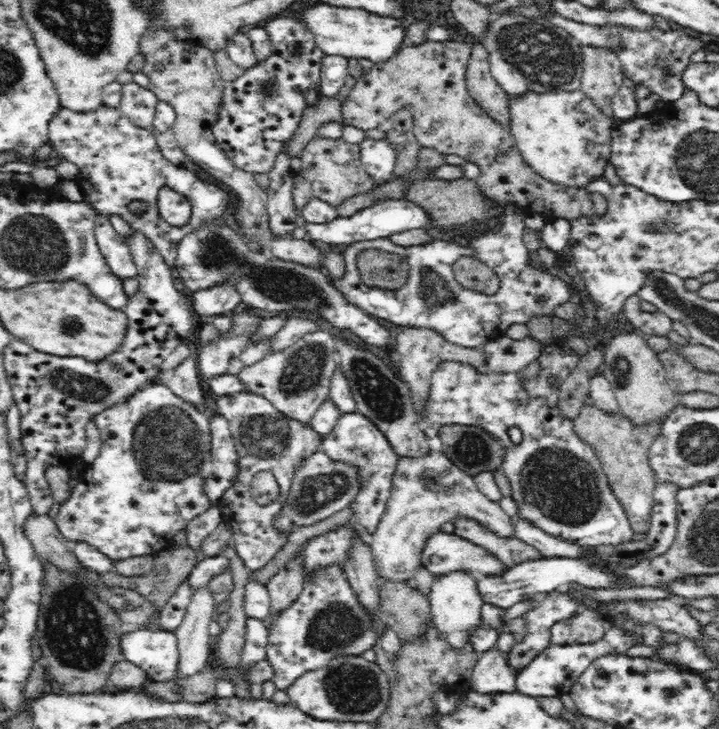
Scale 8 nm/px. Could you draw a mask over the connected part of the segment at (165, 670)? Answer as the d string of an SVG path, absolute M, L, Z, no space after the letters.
M138 630L124 635L121 649L125 658L140 666L151 681L170 681L179 662L178 642L175 632Z

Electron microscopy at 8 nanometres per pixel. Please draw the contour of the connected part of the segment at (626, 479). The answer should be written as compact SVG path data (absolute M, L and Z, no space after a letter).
M587 398L581 408L581 414L572 421L572 433L596 453L596 458L607 477L609 488L627 511L636 533L646 534L651 527L650 507L657 483L652 469L648 467L646 452L654 438L660 434L669 414L670 412L664 414L660 420L652 420L652 422L637 425L620 410L608 413L596 407Z

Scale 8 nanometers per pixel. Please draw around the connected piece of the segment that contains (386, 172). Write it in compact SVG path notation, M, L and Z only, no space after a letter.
M365 139L359 144L360 161L376 182L391 178L400 162L400 154L390 141Z

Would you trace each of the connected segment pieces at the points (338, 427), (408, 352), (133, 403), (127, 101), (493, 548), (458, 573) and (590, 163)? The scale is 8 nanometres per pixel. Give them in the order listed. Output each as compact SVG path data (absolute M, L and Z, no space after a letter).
M358 412L341 413L331 435L321 442L319 450L325 452L332 461L354 469L358 477L359 490L348 508L351 523L359 526L371 538L387 513L390 498L392 498L391 492L395 487L395 472L402 456L394 450L386 434L369 418Z
M413 324L406 325L406 328L396 336L395 344L393 354L399 365L399 372L410 385L414 403L416 403L417 408L420 408L420 405L423 404L421 401L424 401L427 398L426 396L428 396L432 373L434 373L443 362L462 363L468 367L472 367L472 369L480 375L492 374L490 368L488 368L488 365L486 365L484 359L482 359L482 353L478 351L478 348L461 348L458 344L450 342L446 337L432 329L414 326Z
M154 381L144 386L139 391L136 391L126 402L97 414L93 422L100 437L100 452L95 459L87 461L87 466L82 469L78 476L81 482L70 490L66 501L61 503L59 512L54 518L61 535L72 541L73 544L77 542L84 543L84 545L98 550L98 552L105 554L114 561L123 561L135 556L154 555L159 549L174 547L175 542L172 540L174 535L180 530L184 530L190 520L194 520L196 516L204 514L208 508L212 508L214 505L204 492L205 482L214 470L210 418L211 414L203 406L198 406L178 396L172 388L161 383L161 381Z
M132 82L123 85L122 98L118 107L136 126L150 129L159 101L159 98L148 87Z
M460 519L455 522L454 532L500 561L504 570L526 561L539 561L548 558L541 550L516 538L514 534L500 536L476 521Z
M458 568L446 574L435 575L430 586L427 600L431 604L431 614L438 629L448 633L454 647L462 647L467 640L467 633L481 622L481 609L484 597L481 596L478 583L486 574L469 568Z
M526 90L522 94L508 96L508 130L516 141L517 153L544 178L562 185L585 187L595 176L604 173L611 159L611 133L617 126L614 118L604 114L599 106L583 90Z

